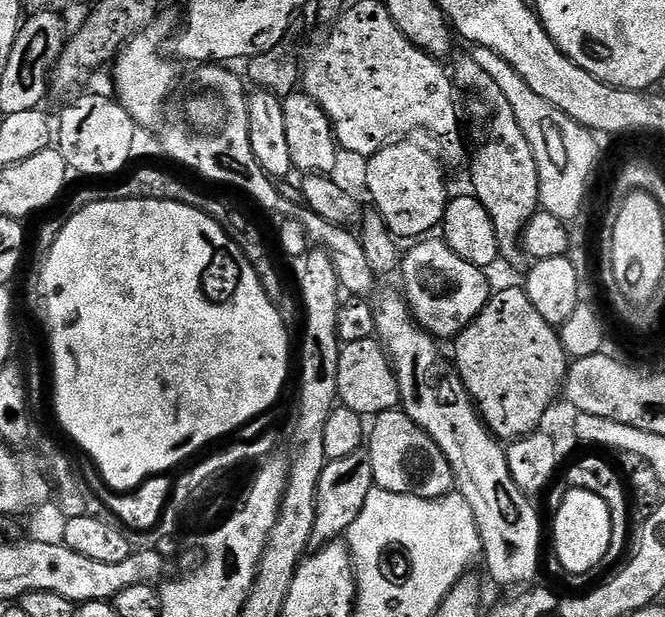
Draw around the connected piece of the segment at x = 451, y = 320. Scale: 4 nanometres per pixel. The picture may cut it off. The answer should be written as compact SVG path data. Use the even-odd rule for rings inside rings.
M424 238L403 253L399 279L416 323L437 341L451 341L482 314L490 295L485 269L474 266L450 250L443 239Z

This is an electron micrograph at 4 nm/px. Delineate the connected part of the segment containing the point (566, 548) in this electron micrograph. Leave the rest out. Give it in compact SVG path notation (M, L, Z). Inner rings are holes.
M569 487L568 493L564 496L564 501L560 504L560 509L556 512L556 517L552 520L552 548L556 551L556 560L572 576L584 576L587 572L592 572L600 563L608 560L608 551L612 541L612 519L610 510L598 494L590 490Z

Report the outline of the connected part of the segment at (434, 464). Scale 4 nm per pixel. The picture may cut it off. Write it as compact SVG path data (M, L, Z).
M403 410L384 412L375 417L366 451L374 470L374 485L381 493L393 496L417 496L427 500L439 500L453 491L454 481L450 462L438 450L438 446Z

